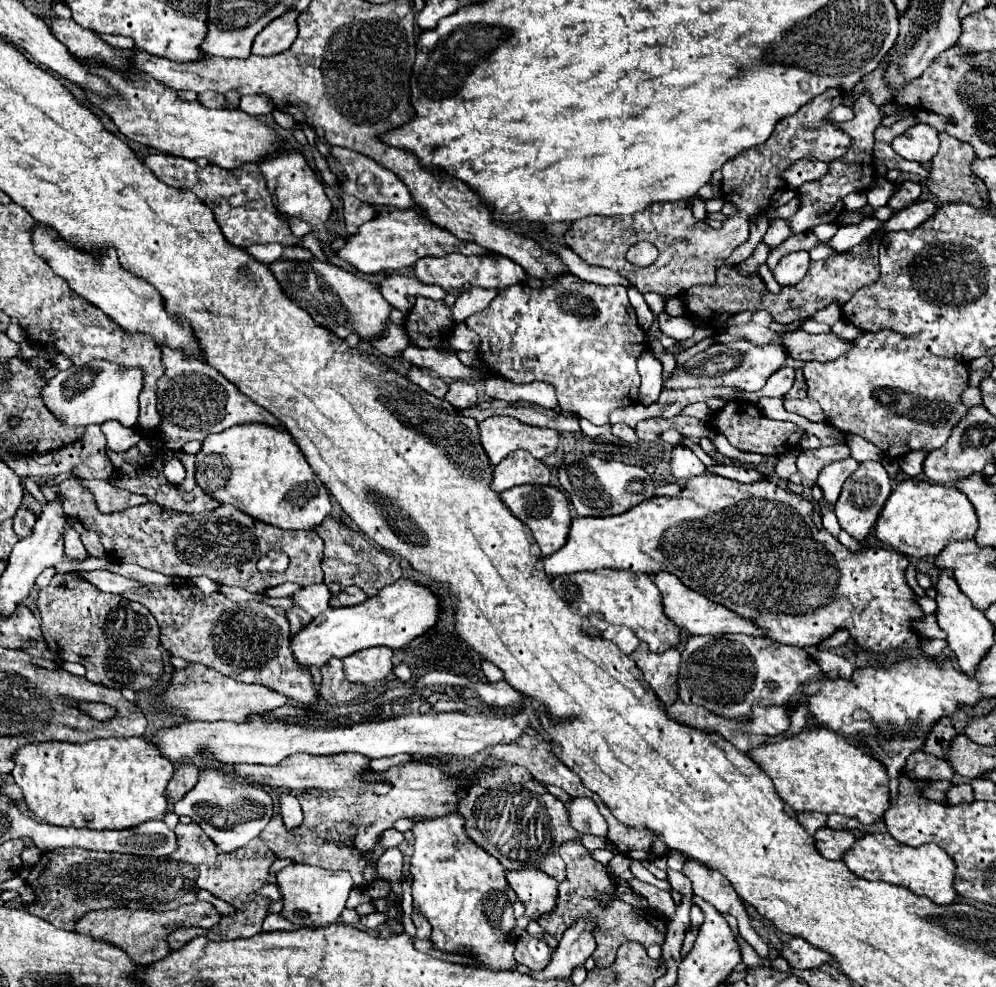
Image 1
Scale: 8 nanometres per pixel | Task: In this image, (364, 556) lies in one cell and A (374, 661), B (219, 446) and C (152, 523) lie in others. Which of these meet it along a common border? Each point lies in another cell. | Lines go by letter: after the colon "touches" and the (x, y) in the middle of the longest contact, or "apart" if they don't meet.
A: apart
B: touches (322, 522)
C: touches (322, 554)

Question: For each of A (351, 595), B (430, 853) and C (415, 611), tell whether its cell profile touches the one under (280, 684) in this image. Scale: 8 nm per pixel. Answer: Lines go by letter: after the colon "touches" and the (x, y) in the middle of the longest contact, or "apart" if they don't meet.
A: apart
B: apart
C: touches (295, 657)

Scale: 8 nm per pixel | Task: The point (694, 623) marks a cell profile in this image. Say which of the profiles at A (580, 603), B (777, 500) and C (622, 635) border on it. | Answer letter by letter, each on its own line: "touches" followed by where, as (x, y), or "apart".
A: touches (663, 604)
B: touches (713, 601)
C: apart

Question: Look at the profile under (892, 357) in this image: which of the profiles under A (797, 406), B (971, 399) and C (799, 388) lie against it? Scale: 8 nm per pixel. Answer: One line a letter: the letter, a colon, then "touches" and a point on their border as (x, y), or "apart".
A: touches (819, 406)
B: touches (962, 400)
C: touches (805, 382)

